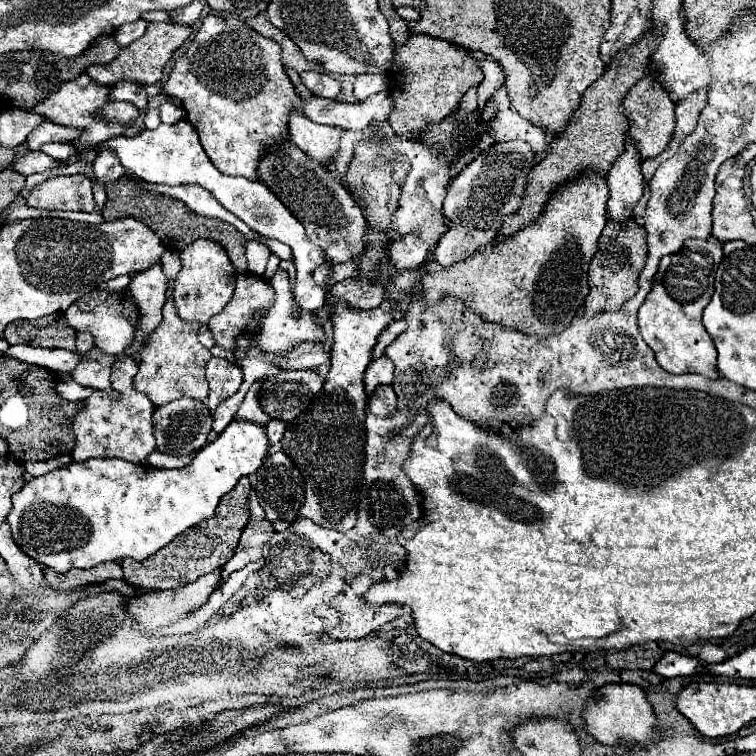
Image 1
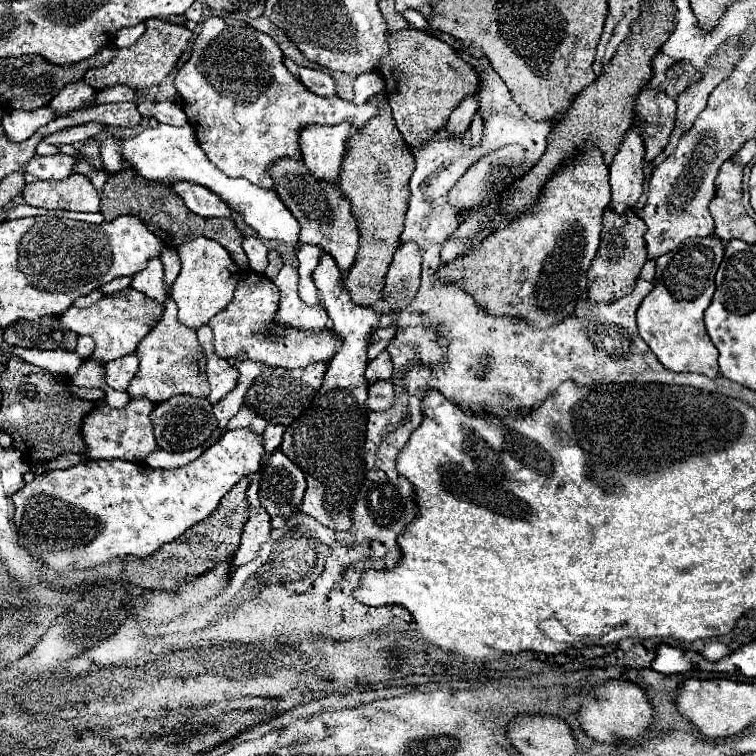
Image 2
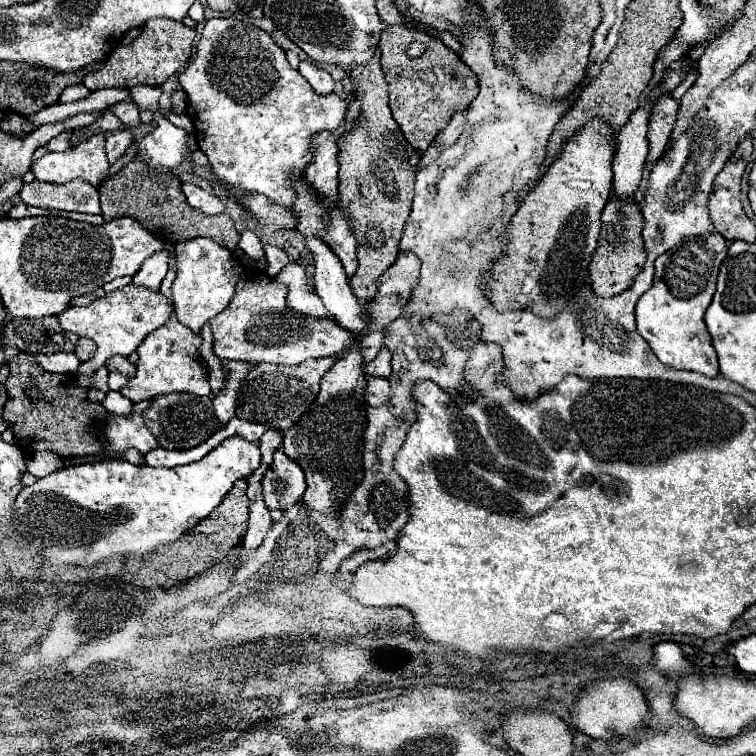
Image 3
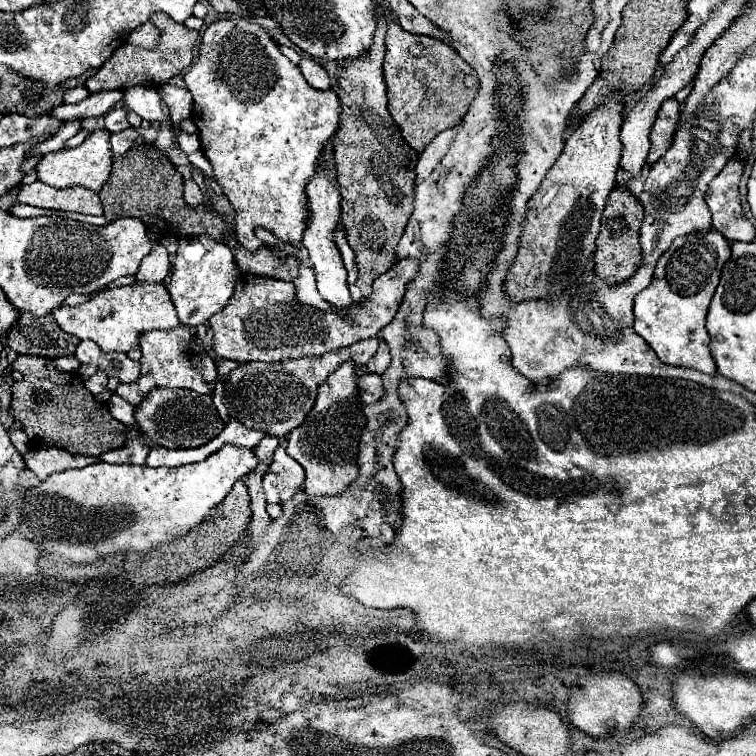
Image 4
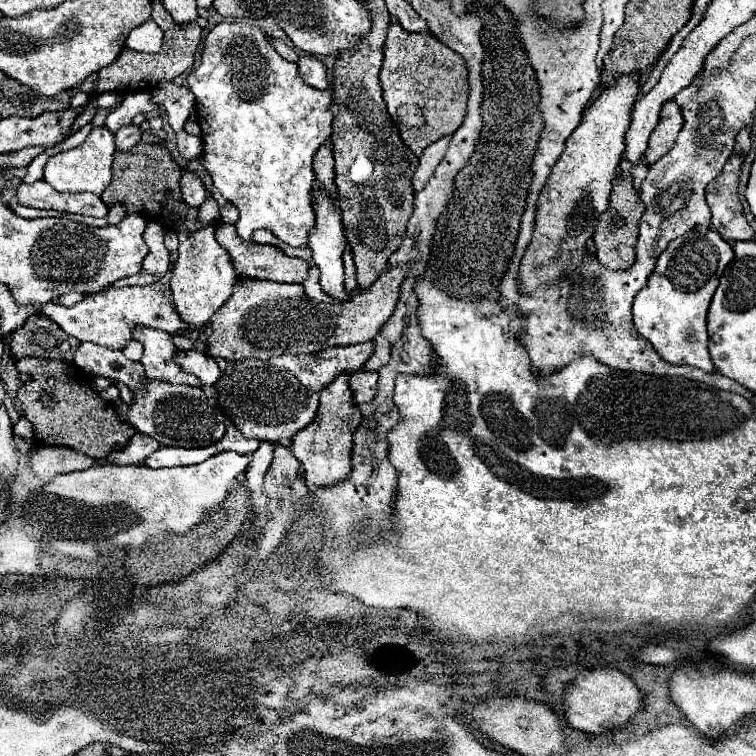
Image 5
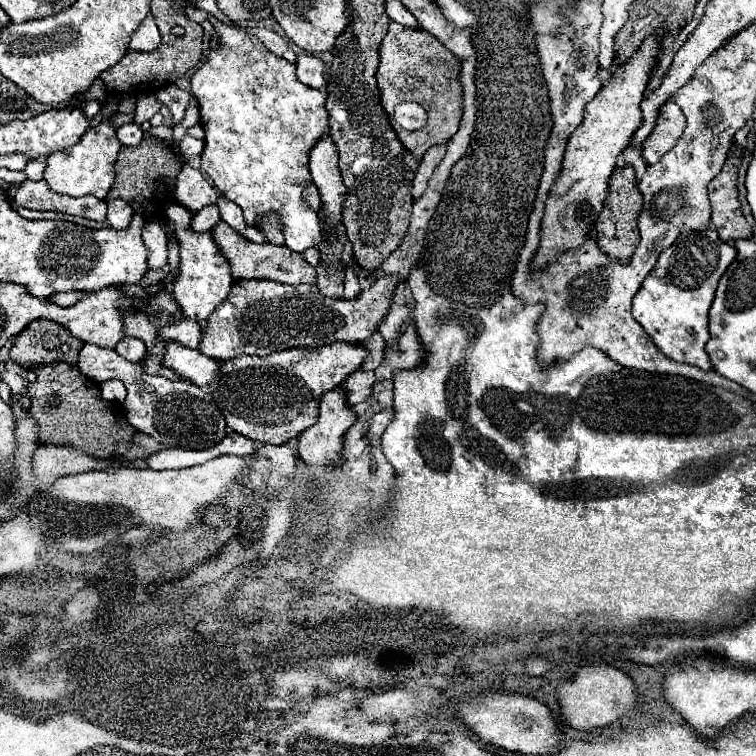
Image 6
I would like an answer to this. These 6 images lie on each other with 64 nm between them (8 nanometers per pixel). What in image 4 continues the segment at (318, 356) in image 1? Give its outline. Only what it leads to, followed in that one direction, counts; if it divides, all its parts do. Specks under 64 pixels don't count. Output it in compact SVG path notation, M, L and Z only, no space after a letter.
M404 258L378 276L374 292L354 306L354 314L350 314L354 322L346 322L346 318L342 318L342 314L334 314L334 310L320 312L310 306L302 306L294 298L292 282L244 274L238 278L232 300L218 314L214 314L214 318L210 318L210 328L214 332L212 350L224 360L282 362L302 356L320 356L356 344L364 338L372 338L396 316L406 294L406 284L416 278L418 266L418 260Z

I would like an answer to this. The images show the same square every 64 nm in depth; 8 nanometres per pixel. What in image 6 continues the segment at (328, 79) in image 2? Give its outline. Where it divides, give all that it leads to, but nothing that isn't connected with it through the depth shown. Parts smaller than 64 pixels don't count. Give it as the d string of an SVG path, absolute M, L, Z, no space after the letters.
M298 54L296 74L310 88L326 88L324 62L312 54Z

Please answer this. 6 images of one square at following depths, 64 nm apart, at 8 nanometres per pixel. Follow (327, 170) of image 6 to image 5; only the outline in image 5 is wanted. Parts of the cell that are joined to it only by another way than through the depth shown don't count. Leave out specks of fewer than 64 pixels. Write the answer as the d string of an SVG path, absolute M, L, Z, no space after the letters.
M324 144L318 154L314 156L314 172L316 172L316 180L322 182L326 186L326 190L336 190L334 184L334 156L328 144Z

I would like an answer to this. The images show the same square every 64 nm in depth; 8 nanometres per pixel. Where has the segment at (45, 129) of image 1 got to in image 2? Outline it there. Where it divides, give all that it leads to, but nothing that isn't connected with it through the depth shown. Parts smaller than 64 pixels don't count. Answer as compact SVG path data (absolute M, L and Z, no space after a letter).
M88 122L88 124L82 124L82 126L72 126L72 128L66 128L66 130L58 130L58 132L52 132L52 134L46 134L42 138L42 142L46 144L74 144L74 142L84 142L88 138L94 138L102 128L106 128L104 124L94 124L94 122Z

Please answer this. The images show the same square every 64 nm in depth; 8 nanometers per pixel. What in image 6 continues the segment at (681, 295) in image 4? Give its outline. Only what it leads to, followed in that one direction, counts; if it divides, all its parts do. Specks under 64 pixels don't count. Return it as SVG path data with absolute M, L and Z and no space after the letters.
M704 230L702 234L680 234L676 242L660 254L654 270L646 276L642 288L632 300L632 316L662 354L676 362L712 370L710 358L704 350L708 342L708 310L712 306L718 280L734 258L736 248L722 242L714 230Z

